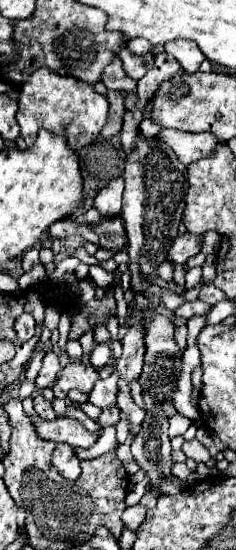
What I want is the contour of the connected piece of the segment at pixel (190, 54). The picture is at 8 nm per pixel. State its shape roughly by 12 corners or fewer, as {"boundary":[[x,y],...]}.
{"boundary":[[191,39],[165,43],[187,73],[199,71],[205,55]]}

